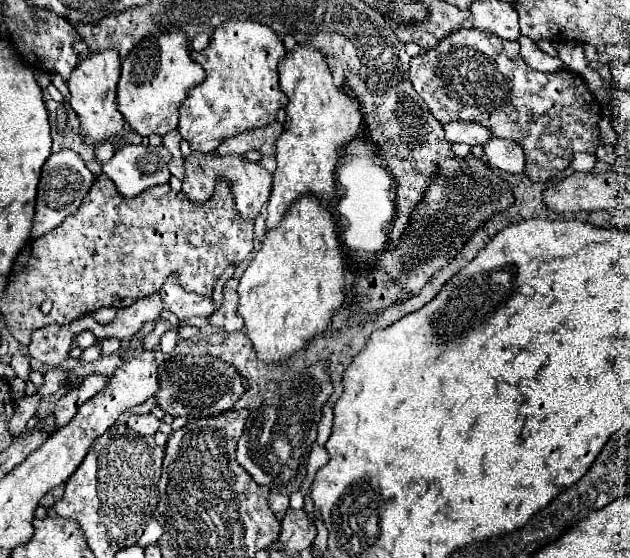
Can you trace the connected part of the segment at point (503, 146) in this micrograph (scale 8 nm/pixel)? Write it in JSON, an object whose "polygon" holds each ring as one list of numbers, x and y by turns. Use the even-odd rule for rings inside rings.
{"polygon":[[490,138,484,146,484,156,488,158,490,166,510,172,510,174,522,174,524,172,524,152,516,142,500,140,500,138]]}

